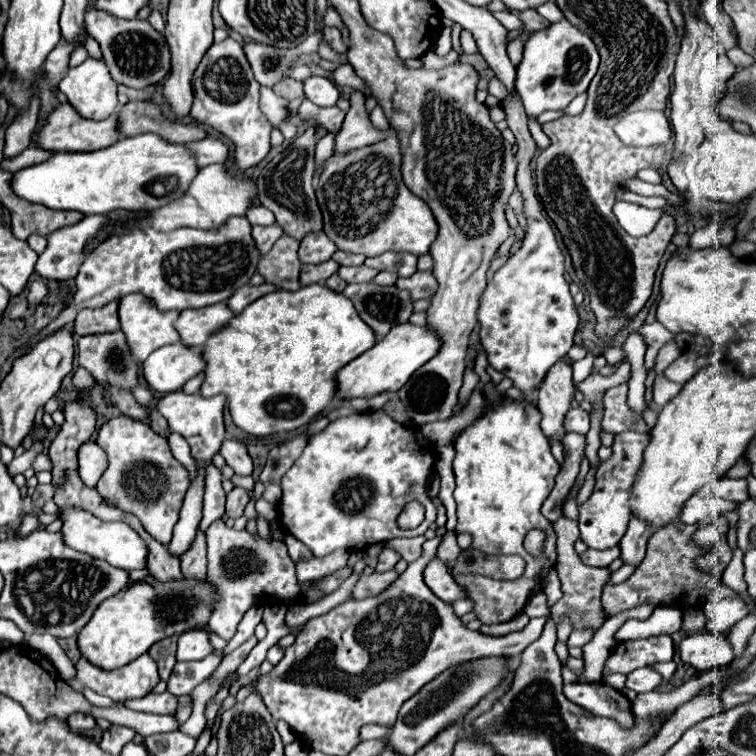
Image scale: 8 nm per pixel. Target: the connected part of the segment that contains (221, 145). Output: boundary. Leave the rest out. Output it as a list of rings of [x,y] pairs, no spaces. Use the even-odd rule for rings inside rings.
[[[205,138],[193,144],[187,144],[195,156],[197,156],[197,164],[199,168],[209,166],[209,164],[217,164],[217,162],[225,162],[229,158],[229,146],[223,140],[215,140],[215,138]]]

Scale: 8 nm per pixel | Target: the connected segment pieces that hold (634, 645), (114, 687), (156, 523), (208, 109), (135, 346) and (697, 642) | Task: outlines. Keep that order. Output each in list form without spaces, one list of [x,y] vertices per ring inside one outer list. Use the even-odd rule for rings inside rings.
[[[653,636],[643,640],[627,640],[619,642],[611,652],[603,674],[629,674],[641,666],[649,666],[653,662],[669,662],[675,654],[671,636]]]
[[[149,654],[139,656],[131,664],[117,668],[117,670],[101,670],[95,668],[87,658],[77,662],[77,678],[73,688],[83,690],[91,688],[97,694],[109,696],[111,700],[125,700],[125,698],[143,698],[149,694],[159,682],[159,672],[155,660]]]
[[[117,416],[99,428],[95,442],[107,454],[107,468],[97,482],[97,492],[107,504],[137,516],[155,540],[169,544],[183,496],[189,488],[189,472],[171,454],[167,438],[155,434],[147,422]]]
[[[233,38],[215,42],[203,56],[193,74],[193,106],[191,118],[209,124],[235,142],[235,160],[241,170],[259,164],[271,150],[271,124],[259,110],[259,82],[253,78],[243,46]]]
[[[127,294],[119,300],[119,320],[121,320],[121,330],[125,334],[127,346],[135,354],[135,360],[141,364],[151,352],[155,352],[161,346],[175,344],[179,342],[179,334],[175,330],[175,320],[179,318],[177,310],[159,310],[153,300],[145,298],[143,294]]]
[[[709,632],[691,634],[681,640],[679,656],[685,664],[699,672],[729,666],[733,662],[733,650],[723,636],[711,636]]]

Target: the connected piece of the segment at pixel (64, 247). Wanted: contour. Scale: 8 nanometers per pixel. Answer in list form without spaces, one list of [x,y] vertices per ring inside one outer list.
[[[85,216],[79,224],[61,228],[47,236],[49,246],[35,264],[35,270],[49,280],[75,278],[85,260],[85,244],[107,224],[105,216]]]

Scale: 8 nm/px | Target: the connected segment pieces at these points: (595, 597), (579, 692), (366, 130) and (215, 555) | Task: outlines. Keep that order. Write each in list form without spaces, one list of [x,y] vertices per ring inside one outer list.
[[[561,516],[557,522],[553,522],[553,528],[555,528],[555,534],[557,534],[557,556],[559,556],[559,560],[555,562],[555,570],[561,578],[563,598],[551,608],[551,616],[553,616],[555,622],[559,622],[561,616],[569,616],[571,622],[573,622],[573,628],[585,628],[585,626],[599,628],[607,620],[607,616],[601,608],[601,590],[603,590],[603,586],[605,586],[611,572],[607,568],[585,566],[579,560],[579,554],[573,548],[579,538],[577,522]]]
[[[573,682],[565,684],[563,694],[577,706],[589,710],[597,716],[607,716],[623,724],[625,728],[633,726],[633,712],[631,702],[627,696],[605,682]]]
[[[355,92],[355,94],[351,94],[351,110],[345,116],[343,128],[335,136],[335,154],[343,156],[347,152],[359,150],[363,146],[375,144],[391,134],[395,134],[393,128],[389,132],[381,132],[371,124],[369,114],[365,110],[365,96]]]
[[[215,520],[205,534],[209,556],[207,580],[213,582],[217,588],[217,602],[209,618],[209,628],[223,640],[231,640],[235,636],[237,624],[253,602],[267,596],[279,600],[301,596],[301,584],[295,576],[295,564],[289,558],[287,546],[283,542],[267,542],[259,536],[251,536],[247,530],[239,532],[235,528],[229,528],[223,520]]]

